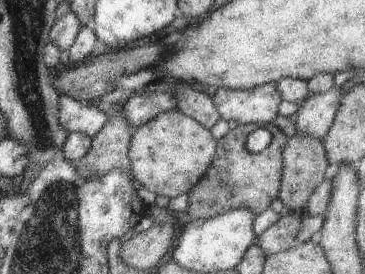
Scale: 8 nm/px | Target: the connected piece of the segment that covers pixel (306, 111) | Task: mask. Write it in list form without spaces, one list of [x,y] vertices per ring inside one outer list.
[[[332,85],[328,91],[310,94],[304,99],[293,118],[297,133],[324,139],[332,126],[343,92],[342,86]]]

